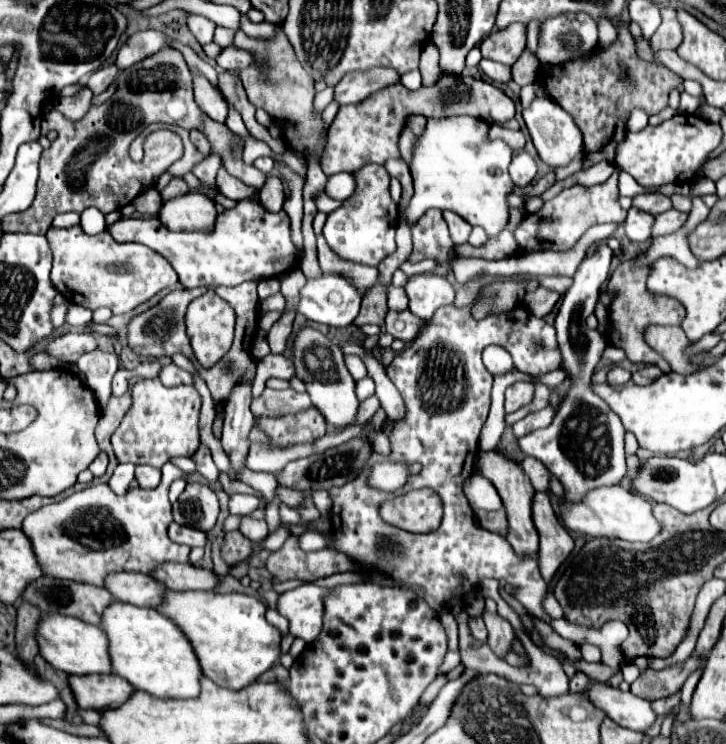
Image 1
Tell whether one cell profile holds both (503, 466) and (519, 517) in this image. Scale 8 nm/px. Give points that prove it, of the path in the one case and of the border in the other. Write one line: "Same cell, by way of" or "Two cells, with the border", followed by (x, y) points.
Same cell, by way of (513, 491)

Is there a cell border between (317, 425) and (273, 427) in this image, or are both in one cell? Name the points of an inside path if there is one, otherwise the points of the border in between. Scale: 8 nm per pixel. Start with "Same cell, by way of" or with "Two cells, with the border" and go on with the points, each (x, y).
Same cell, by way of (295, 427)

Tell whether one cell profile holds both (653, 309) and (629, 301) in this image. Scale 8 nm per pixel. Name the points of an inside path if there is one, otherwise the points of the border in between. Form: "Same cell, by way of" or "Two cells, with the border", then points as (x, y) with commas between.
Same cell, by way of (641, 299)

